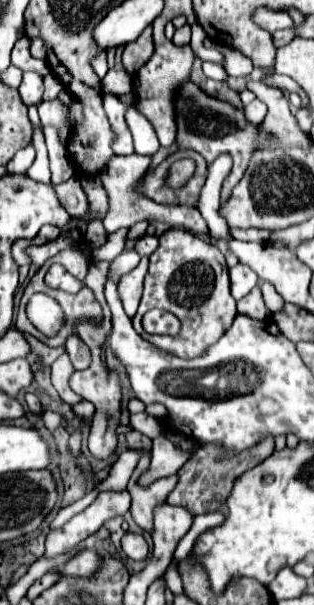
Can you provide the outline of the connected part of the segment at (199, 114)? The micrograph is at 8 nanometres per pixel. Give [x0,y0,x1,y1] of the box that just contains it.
[176,81,258,201]

